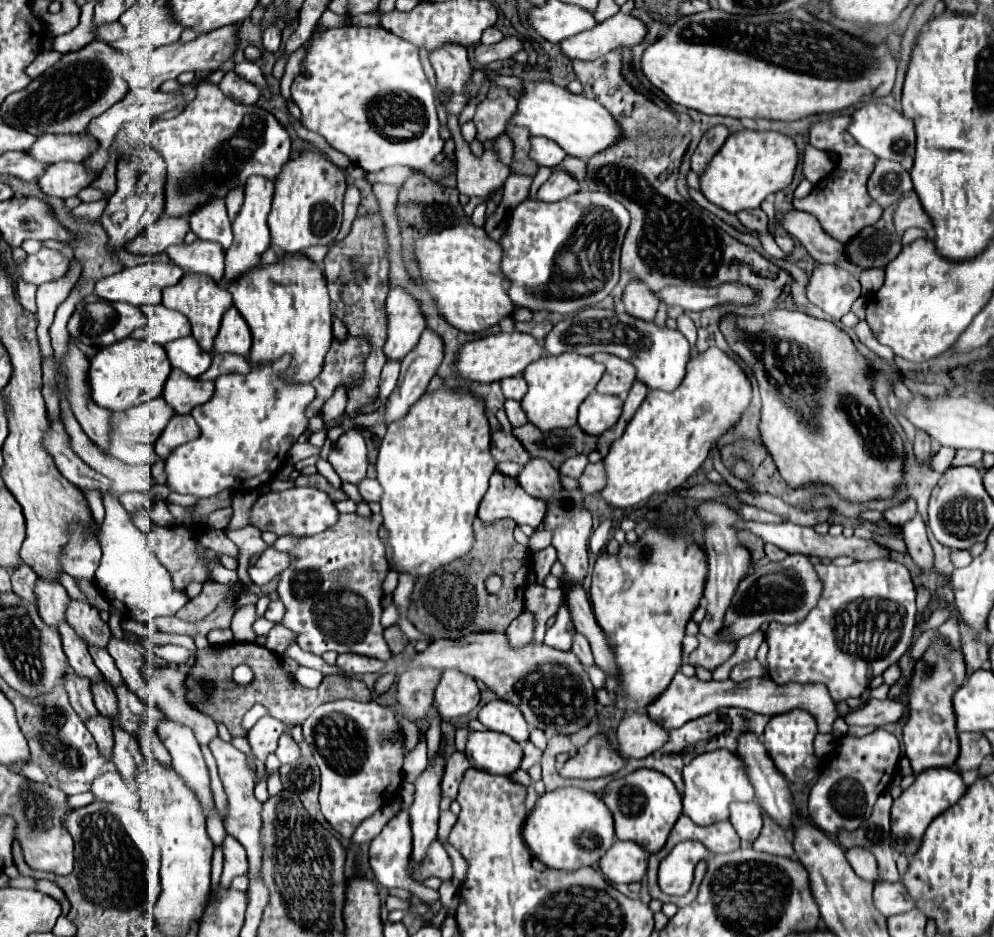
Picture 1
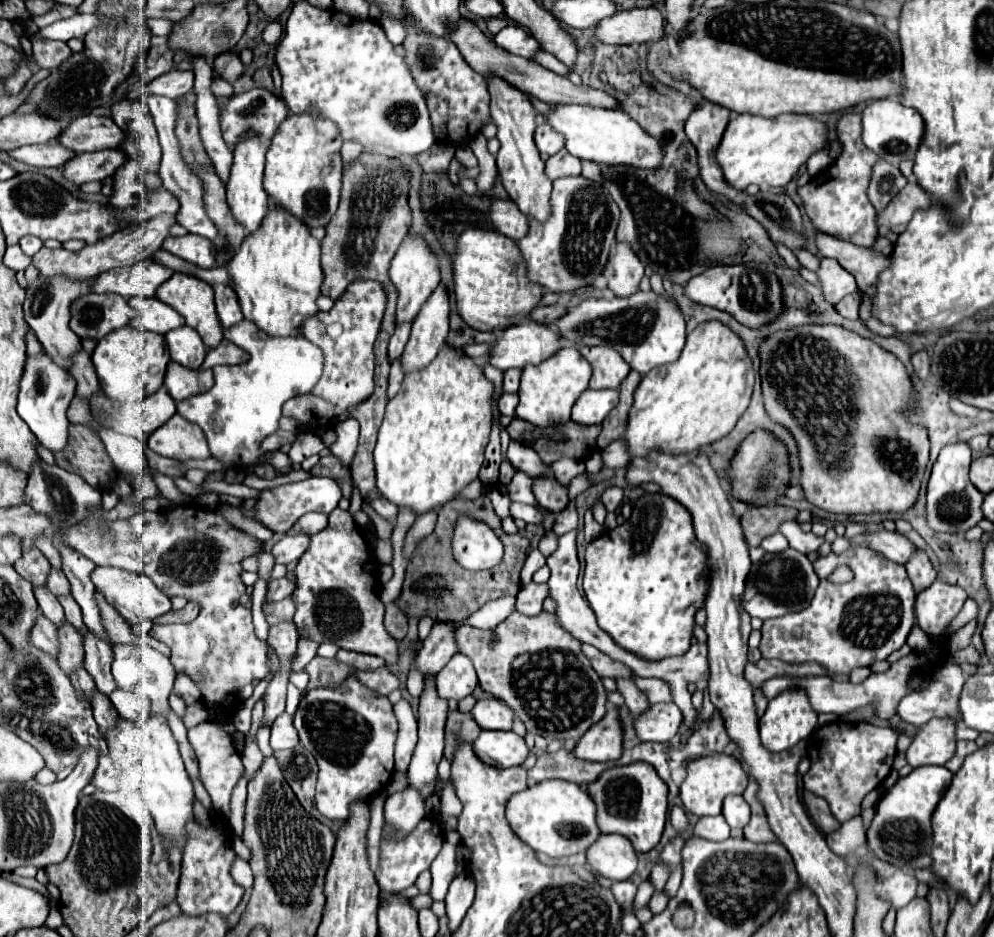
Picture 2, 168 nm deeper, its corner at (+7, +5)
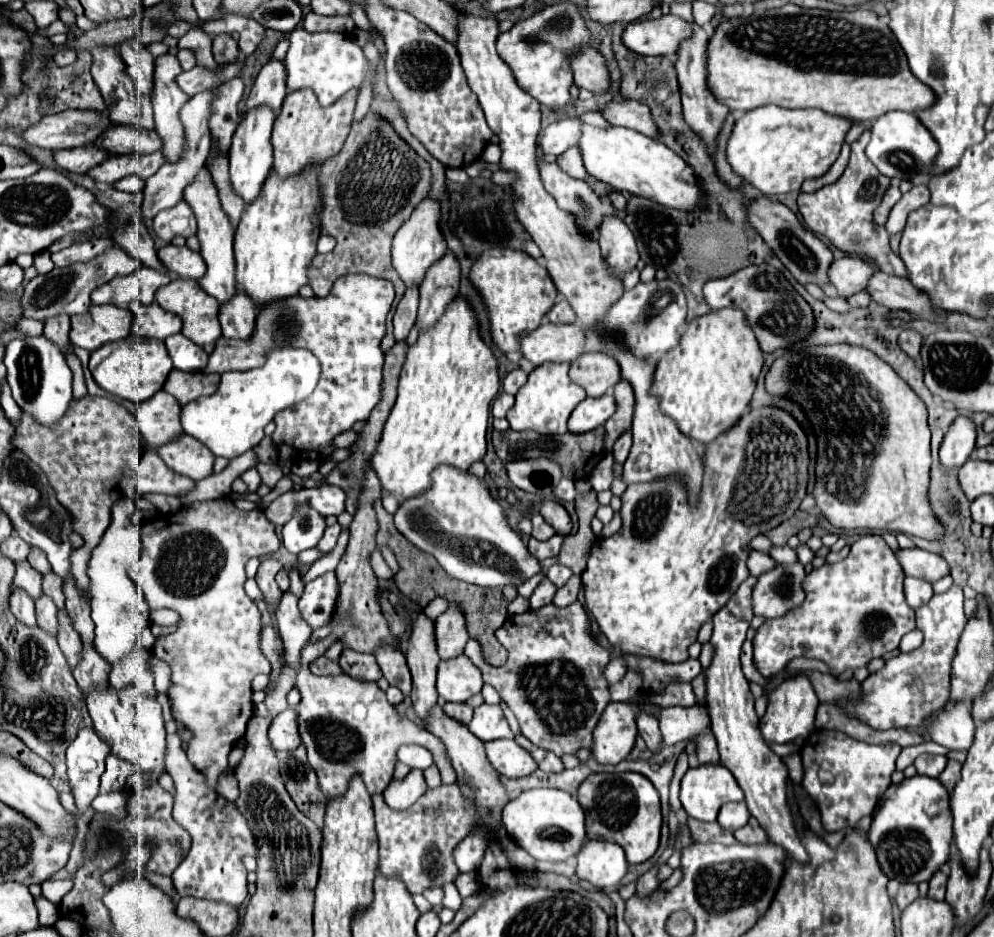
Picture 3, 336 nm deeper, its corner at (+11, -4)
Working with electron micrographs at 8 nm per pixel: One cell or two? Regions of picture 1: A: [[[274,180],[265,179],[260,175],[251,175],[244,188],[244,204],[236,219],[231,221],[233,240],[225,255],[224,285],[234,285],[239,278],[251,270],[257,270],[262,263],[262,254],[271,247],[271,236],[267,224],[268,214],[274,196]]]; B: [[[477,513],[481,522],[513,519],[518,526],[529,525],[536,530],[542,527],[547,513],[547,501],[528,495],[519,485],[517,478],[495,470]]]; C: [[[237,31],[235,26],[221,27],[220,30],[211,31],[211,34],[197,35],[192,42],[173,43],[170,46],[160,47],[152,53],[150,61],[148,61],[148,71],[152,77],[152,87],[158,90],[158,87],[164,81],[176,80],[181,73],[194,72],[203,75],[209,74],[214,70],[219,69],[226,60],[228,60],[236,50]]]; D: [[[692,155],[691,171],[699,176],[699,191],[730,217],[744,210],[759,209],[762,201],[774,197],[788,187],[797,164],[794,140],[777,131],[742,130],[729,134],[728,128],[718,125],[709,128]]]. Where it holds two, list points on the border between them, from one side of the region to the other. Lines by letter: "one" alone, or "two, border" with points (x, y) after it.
A: one
B: one
C: one
D: two, border (729, 134), (721, 147), (703, 167), (700, 175)

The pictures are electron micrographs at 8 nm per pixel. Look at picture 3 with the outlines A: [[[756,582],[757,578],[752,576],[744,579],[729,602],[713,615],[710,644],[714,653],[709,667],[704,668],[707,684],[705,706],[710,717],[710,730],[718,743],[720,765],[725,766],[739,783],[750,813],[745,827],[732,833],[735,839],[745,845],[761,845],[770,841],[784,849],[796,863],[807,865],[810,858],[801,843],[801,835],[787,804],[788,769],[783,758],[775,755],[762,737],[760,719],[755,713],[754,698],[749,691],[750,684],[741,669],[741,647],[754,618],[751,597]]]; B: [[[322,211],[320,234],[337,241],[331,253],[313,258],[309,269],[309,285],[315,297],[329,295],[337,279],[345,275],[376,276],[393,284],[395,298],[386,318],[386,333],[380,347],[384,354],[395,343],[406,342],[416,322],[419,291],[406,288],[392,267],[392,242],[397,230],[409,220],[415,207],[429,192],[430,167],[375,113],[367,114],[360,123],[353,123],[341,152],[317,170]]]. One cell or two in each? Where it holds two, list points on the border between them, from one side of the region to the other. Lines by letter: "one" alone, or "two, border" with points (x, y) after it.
A: two, border (750, 816), (757, 821), (769, 840)
B: two, border (406, 288), (395, 305), (391, 317), (393, 338), (396, 342)

